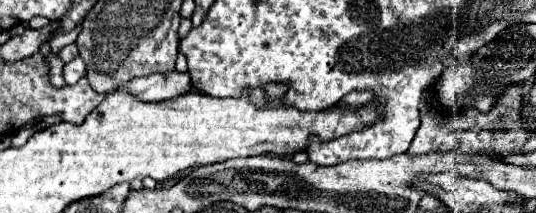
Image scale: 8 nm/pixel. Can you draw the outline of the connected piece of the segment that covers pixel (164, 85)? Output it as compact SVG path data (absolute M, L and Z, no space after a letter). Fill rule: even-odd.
M173 70L173 74L151 74L147 78L133 78L127 84L119 86L121 90L135 94L145 102L161 102L171 100L191 92L191 78L189 74L181 74Z

